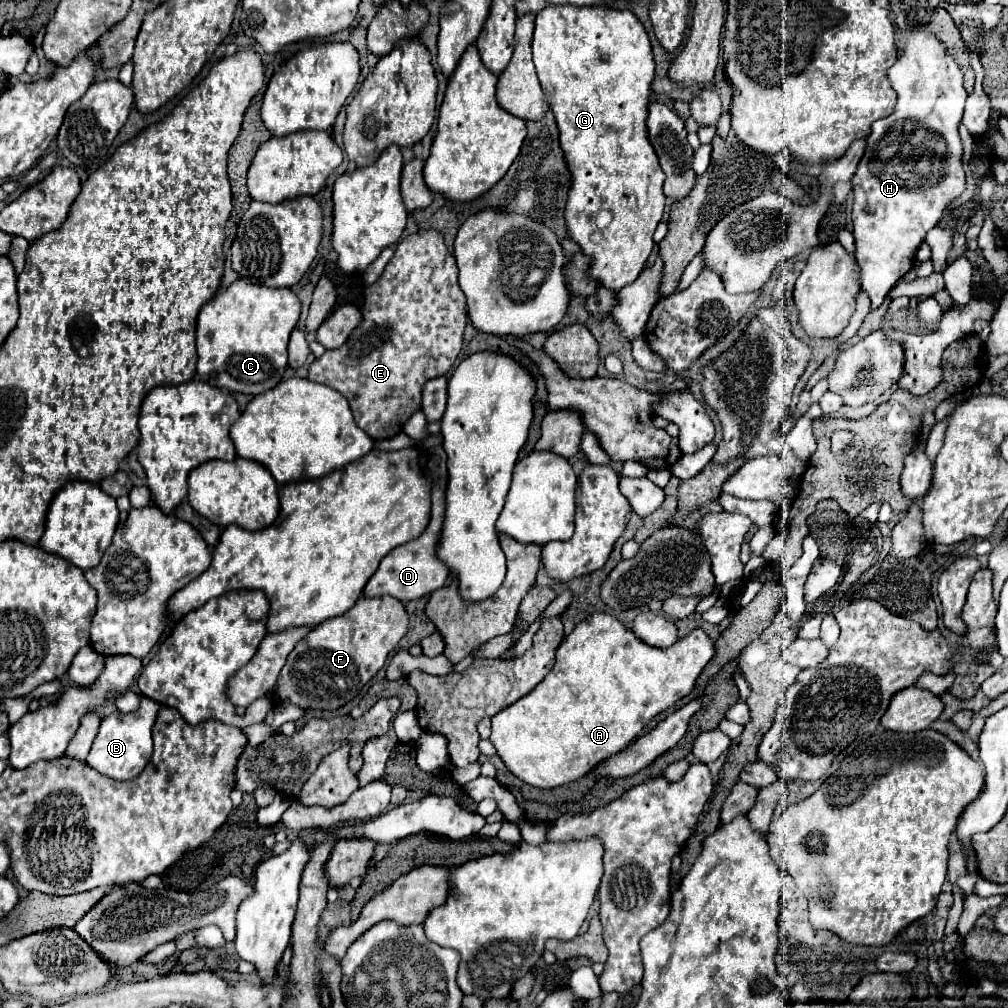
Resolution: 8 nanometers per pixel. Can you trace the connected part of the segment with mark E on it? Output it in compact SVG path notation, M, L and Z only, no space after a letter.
M426 229L404 237L384 273L364 289L364 303L360 311L362 321L350 333L348 341L316 359L310 367L308 379L342 393L350 403L356 425L372 439L380 441L402 431L402 425L410 419L410 415L420 409L420 393L424 383L448 373L462 351L464 329L468 323L466 297L458 285L454 255L444 245L442 233L436 229Z

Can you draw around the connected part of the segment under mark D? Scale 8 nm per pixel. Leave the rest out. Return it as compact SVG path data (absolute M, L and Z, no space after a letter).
M442 447L431 449L432 461L430 469L434 473L434 487L432 487L432 519L428 523L428 529L424 533L388 553L382 561L376 573L368 579L364 587L364 597L382 597L382 595L392 595L400 599L402 603L408 603L412 599L420 599L424 595L430 595L432 591L444 587L450 577L448 565L436 555L436 547L440 543L440 533L442 533L442 521L444 521L444 489L446 489L447 477L447 455Z

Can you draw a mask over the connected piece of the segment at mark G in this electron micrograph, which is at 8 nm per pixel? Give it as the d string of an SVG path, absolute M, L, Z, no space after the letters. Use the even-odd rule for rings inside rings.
M548 3L540 15L536 15L532 55L540 85L560 129L560 145L566 163L572 171L572 187L566 205L568 233L582 251L594 259L590 275L604 287L620 291L636 281L644 269L654 247L652 235L664 213L664 173L646 129L648 97L654 79L654 55L648 33L632 11L616 11L600 5L580 9L578 5ZM600 209L612 213L612 223L606 229L598 229L594 223Z

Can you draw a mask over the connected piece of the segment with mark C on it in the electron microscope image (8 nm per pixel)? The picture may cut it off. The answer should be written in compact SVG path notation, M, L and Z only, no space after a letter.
M244 279L234 281L230 287L218 291L198 313L196 321L196 349L198 363L196 371L204 383L216 385L232 393L258 395L272 389L282 381L288 365L288 339L300 317L300 299L290 289L272 289L246 283Z

